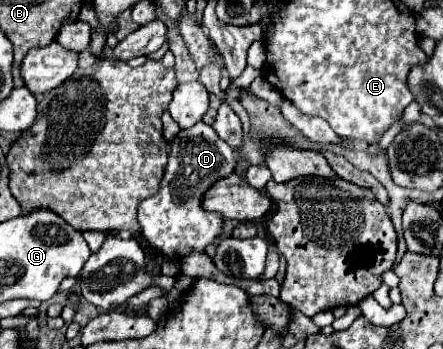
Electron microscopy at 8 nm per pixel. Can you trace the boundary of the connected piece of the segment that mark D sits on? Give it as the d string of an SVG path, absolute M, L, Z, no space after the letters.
M203 121L195 123L187 131L181 131L173 139L159 193L139 203L139 225L147 243L169 259L177 257L177 253L181 257L191 249L203 251L209 243L213 243L221 231L221 217L205 211L201 207L201 197L213 181L231 175L235 165L235 151L225 145L225 141L219 139L219 135Z

